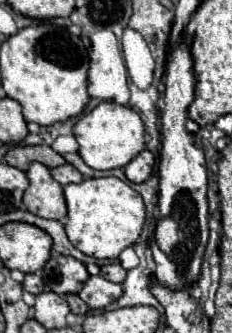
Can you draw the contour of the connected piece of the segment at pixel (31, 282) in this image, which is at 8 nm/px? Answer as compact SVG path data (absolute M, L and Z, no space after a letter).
M26 274L22 286L30 294L40 294L44 290L44 282L42 282L42 276L40 274Z

